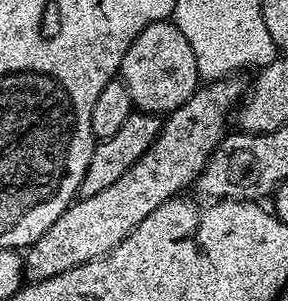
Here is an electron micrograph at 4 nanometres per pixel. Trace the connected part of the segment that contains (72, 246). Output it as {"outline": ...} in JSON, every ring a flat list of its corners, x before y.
{"outline":[[241,77,215,79,198,86,195,94,187,101,183,101,179,109,170,111,164,116,161,132,155,137,151,149,147,149,147,153,143,153,143,157,139,157,139,161,135,161,135,165,131,165,131,169,127,169,127,173,123,173,119,181,107,185,107,189,103,189,103,193,95,193,95,197,78,198,70,203,67,210,59,217,59,221,55,221,55,225,51,225,51,229,47,229,47,233,43,233,39,241,31,244,23,255,25,279,38,283,47,277,67,273,67,269,103,257,108,251,115,249,119,241,127,238,137,228,139,221,147,217,147,213,155,213,159,205,163,205,168,199,180,196,184,192,181,191,184,187,192,188,195,180,200,177,201,170,212,157,213,150,225,138,227,134,225,126,229,123,229,117,231,121,231,116,237,111,238,104,241,103,246,91,247,83,246,81,244,83]]}

